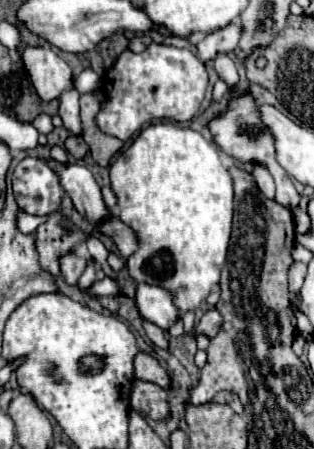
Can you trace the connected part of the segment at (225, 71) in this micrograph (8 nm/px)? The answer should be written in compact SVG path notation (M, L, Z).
M219 54L215 58L215 70L219 74L219 78L227 84L229 90L233 90L239 82L239 74L237 74L237 68L235 68L235 62L227 56L227 54Z

